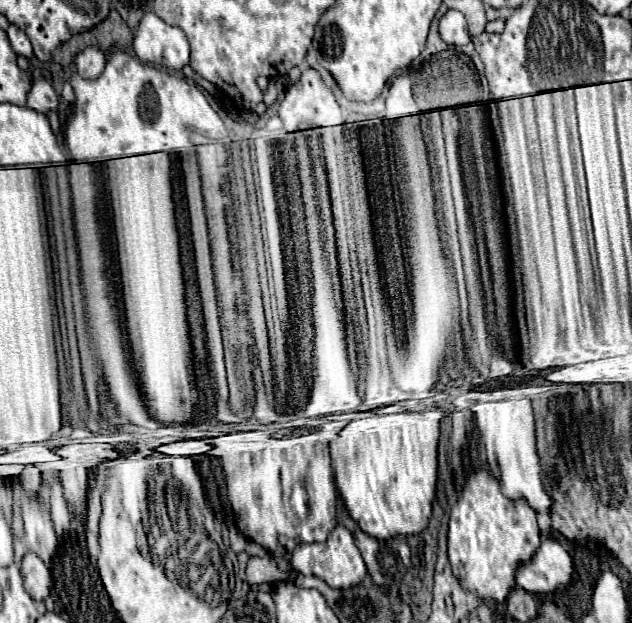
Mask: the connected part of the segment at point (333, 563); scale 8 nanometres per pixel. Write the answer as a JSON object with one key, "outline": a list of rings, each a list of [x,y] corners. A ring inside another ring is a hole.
{"outline":[[[338,524],[324,546],[324,564],[314,564],[314,574],[322,578],[330,588],[352,588],[362,582],[366,576],[366,564],[360,556],[360,550],[354,544],[352,534]]]}

